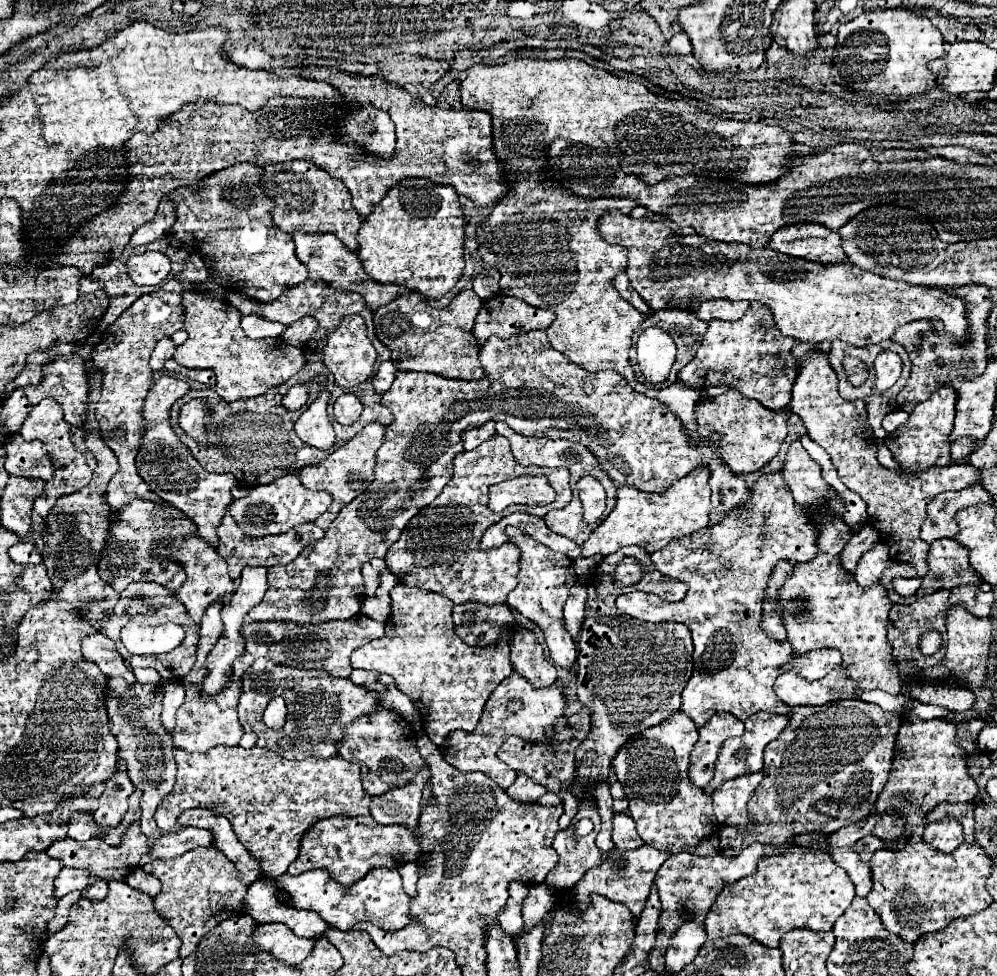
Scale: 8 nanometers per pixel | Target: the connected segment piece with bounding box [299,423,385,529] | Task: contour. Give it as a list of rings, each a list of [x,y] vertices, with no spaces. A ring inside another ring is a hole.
[[[369,423],[359,435],[355,435],[347,445],[343,445],[341,449],[337,449],[333,455],[329,455],[327,459],[323,459],[321,463],[303,467],[299,471],[299,479],[303,483],[303,487],[307,489],[325,489],[333,495],[333,503],[331,509],[327,509],[321,517],[317,517],[313,523],[321,529],[329,529],[331,521],[337,517],[337,513],[349,503],[353,501],[357,495],[361,495],[369,483],[373,481],[373,467],[375,467],[375,453],[379,449],[379,445],[383,443],[383,435],[385,435],[385,427],[379,423]]]

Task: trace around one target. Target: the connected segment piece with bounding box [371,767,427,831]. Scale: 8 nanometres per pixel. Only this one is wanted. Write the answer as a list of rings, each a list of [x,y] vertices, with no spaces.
[[[427,767],[405,787],[391,789],[371,801],[371,817],[377,823],[413,829],[421,813],[421,793],[427,783]]]

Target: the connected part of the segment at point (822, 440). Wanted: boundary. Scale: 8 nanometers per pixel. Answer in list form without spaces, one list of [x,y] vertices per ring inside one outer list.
[[[797,343],[791,349],[791,355],[797,361],[797,377],[793,383],[793,399],[791,399],[791,409],[793,413],[797,413],[801,417],[801,421],[807,427],[807,435],[819,443],[829,455],[831,461],[839,473],[839,479],[847,485],[847,489],[855,491],[865,503],[867,503],[867,515],[869,515],[869,523],[881,533],[883,543],[889,545],[889,557],[891,561],[903,561],[909,563],[917,569],[919,575],[925,575],[929,571],[925,557],[927,557],[927,549],[929,545],[925,541],[921,541],[919,533],[921,533],[921,525],[927,519],[927,505],[933,501],[933,497],[937,497],[943,491],[959,491],[971,485],[981,483],[981,471],[977,467],[973,467],[971,463],[961,463],[961,465],[947,465],[947,467],[929,467],[927,471],[921,473],[901,473],[901,471],[891,471],[885,469],[877,463],[877,439],[873,435],[873,429],[867,423],[867,409],[865,409],[865,401],[863,399],[855,399],[855,401],[847,401],[841,397],[839,393],[839,377],[835,373],[835,369],[829,363],[829,353],[823,349],[823,343]]]

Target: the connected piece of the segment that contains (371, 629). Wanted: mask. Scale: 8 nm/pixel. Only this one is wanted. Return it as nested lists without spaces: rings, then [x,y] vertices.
[[[355,615],[345,621],[329,621],[327,625],[295,625],[291,621],[251,621],[243,625],[245,651],[253,653],[253,659],[269,657],[277,665],[289,665],[295,669],[323,669],[333,677],[349,677],[351,675],[351,653],[373,641],[383,637],[385,625],[373,621],[367,615]]]

